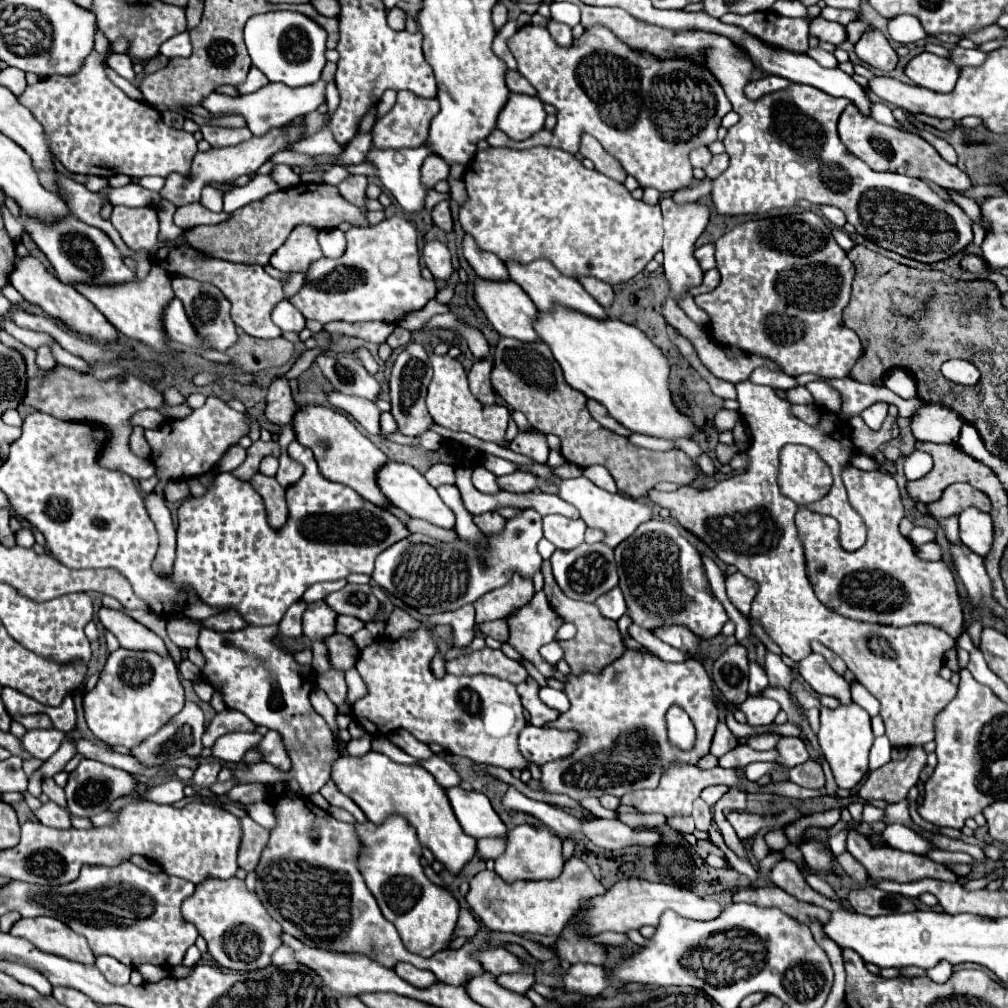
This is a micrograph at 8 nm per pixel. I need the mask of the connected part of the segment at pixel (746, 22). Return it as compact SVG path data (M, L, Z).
M757 11L749 15L737 15L737 13L727 13L721 17L725 23L741 25L745 31L753 33L755 37L763 39L769 45L777 45L789 51L799 51L805 53L807 47L807 27L809 21L799 17L783 17L773 11Z

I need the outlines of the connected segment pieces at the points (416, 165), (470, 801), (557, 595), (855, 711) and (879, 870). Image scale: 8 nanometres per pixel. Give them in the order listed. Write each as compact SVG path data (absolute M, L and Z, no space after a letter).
M421 145L417 149L401 149L401 151L395 151L395 149L381 151L377 147L371 147L371 151L367 153L367 161L371 161L377 167L381 183L391 191L391 195L407 213L425 211L425 197L429 193L429 187L421 181L421 165L429 153L431 153L429 145Z
M451 787L447 791L451 807L461 823L463 831L475 839L481 837L507 837L507 827L493 811L489 799L481 791L465 791L461 787Z
M543 561L543 569L541 569L543 577L545 577L545 595L549 599L549 605L565 619L565 621L571 621L575 623L577 627L577 635L569 641L561 641L561 649L563 649L563 659L569 663L569 667L573 669L573 673L581 673L581 671L597 671L605 665L609 665L609 661L615 661L623 651L625 651L625 645L621 641L621 633L617 629L617 623L615 621L609 621L607 617L603 617L599 613L599 609L595 607L595 603L583 603L583 601L573 601L569 599L557 585L557 581L553 579L553 573L551 573L551 563L549 561Z
M855 701L839 705L837 709L821 707L821 729L817 733L817 739L827 763L831 765L837 785L841 789L853 789L867 775L867 755L875 739L871 731L869 713L863 707L859 707Z
M849 831L849 837L847 837L847 851L859 861L865 865L869 877L881 877L881 879L895 879L895 881L913 881L913 879L923 879L923 877L933 877L933 879L939 879L939 881L957 881L959 877L955 873L951 873L951 869L943 863L935 863L931 861L929 857L925 855L915 855L915 853L905 853L901 849L893 849L889 845L881 845L881 847L875 847L871 845L869 837L867 835L861 835L859 831Z

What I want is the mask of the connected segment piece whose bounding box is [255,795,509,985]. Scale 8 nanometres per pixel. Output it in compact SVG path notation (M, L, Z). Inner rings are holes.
M283 797L273 803L277 813L277 827L271 831L271 839L257 865L257 895L261 897L269 915L283 927L285 933L301 939L305 945L315 945L333 951L357 951L381 961L393 969L395 963L407 961L419 969L429 969L439 981L451 985L463 985L467 979L485 973L475 953L509 947L509 943L491 943L493 931L479 929L473 937L467 937L459 949L445 949L433 957L421 957L409 953L401 943L397 929L381 915L379 905L365 885L359 871L361 839L353 823L343 823L319 809L307 797ZM317 831L317 837L311 835Z

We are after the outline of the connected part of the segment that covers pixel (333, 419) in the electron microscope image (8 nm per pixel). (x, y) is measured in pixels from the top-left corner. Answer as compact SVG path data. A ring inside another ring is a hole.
M301 407L293 419L297 441L305 447L309 447L317 459L319 471L325 479L345 483L351 489L355 489L363 499L387 507L389 501L383 497L379 485L377 485L377 471L385 465L387 455L375 447L343 413L333 411L329 407Z

